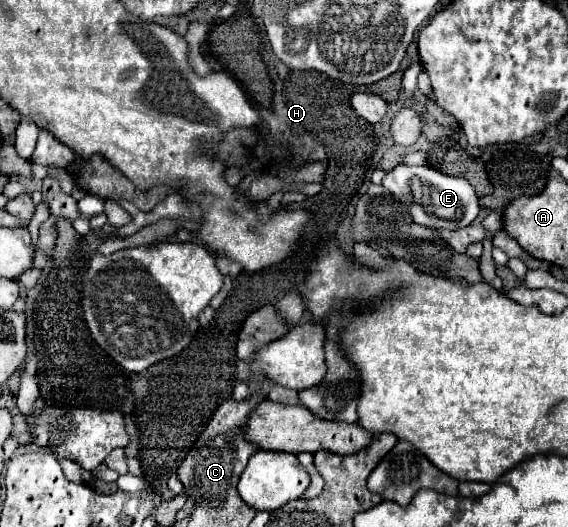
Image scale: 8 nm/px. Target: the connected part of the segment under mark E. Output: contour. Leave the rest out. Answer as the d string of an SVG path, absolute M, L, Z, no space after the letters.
M397 165L391 169L385 179L383 187L387 187L411 213L413 221L433 229L461 229L471 225L479 211L479 197L471 183L463 177L443 175L431 167L411 167L411 165Z

